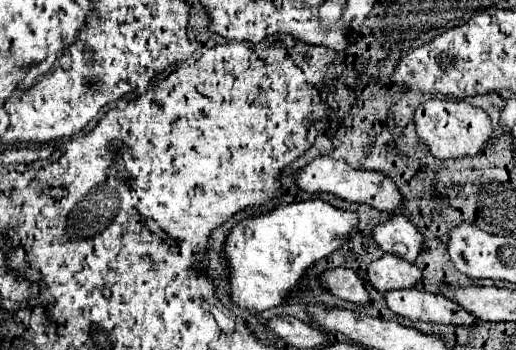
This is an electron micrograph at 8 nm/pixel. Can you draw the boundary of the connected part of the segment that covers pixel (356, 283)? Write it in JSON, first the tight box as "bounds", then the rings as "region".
{"bounds":[317,267,369,303],"region":[[[337,267],[337,269],[327,269],[319,275],[317,279],[329,293],[335,297],[341,297],[345,301],[353,303],[369,303],[369,293],[365,291],[363,281],[353,269],[347,267]]]}

